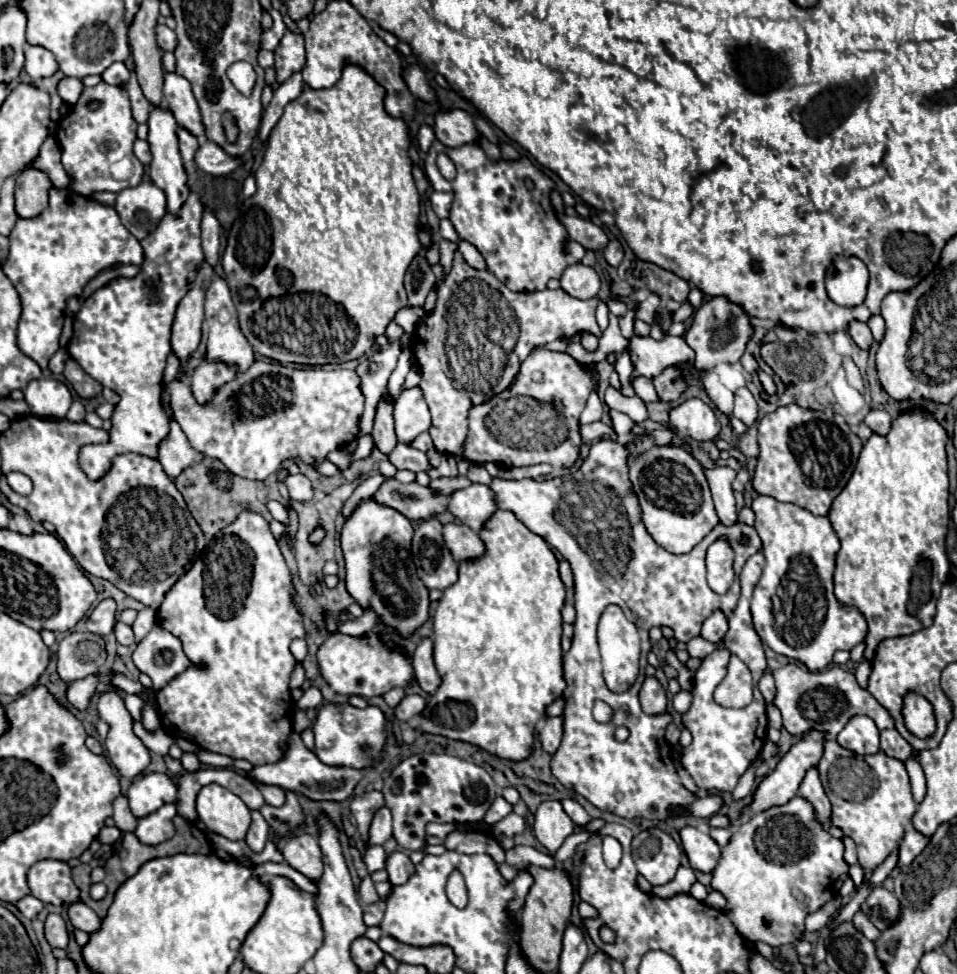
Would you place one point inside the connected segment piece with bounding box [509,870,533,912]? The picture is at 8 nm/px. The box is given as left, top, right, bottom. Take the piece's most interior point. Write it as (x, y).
(520, 886)

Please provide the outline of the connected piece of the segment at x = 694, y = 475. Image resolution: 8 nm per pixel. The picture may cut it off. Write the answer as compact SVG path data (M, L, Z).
M653 446L629 462L629 478L649 534L667 552L687 554L719 524L703 466L689 452L671 446Z

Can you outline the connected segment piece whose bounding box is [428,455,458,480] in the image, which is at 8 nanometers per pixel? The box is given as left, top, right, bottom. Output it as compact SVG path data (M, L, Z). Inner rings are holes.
M445 456L438 468L432 468L428 472L429 477L437 479L439 477L456 476L458 475L457 461L453 456Z

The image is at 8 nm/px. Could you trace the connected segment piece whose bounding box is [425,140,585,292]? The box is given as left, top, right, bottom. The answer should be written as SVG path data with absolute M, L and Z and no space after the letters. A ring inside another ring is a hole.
M435 140L431 150L427 152L427 158L425 158L425 174L427 174L433 190L453 192L455 198L451 204L451 218L449 220L453 222L459 238L471 242L483 254L483 258L487 262L487 270L493 272L509 290L513 290L513 292L545 290L547 282L551 278L559 278L567 266L581 262L581 258L585 256L585 248L581 244L565 244L567 230L559 220L555 220L557 216L555 216L555 210L550 200L553 182L543 172L539 172L531 164L529 158L521 158L519 162L507 162L507 160L489 162L485 152L477 144L467 144L461 148L445 148L439 140ZM439 152L447 154L457 168L457 176L451 182L441 176L441 172L435 164ZM526 179L534 182L534 192L525 186Z

